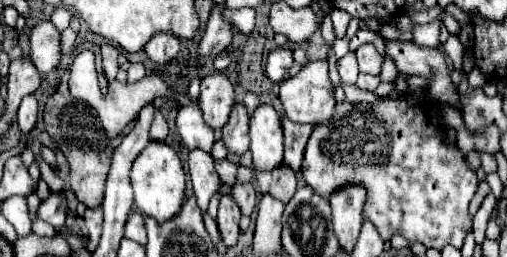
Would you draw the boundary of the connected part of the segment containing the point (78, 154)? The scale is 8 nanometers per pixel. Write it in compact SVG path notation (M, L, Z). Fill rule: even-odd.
M60 83L56 93L50 97L50 101L44 107L44 127L48 135L56 141L58 149L66 155L66 161L70 165L70 185L74 195L80 203L84 203L90 209L98 209L102 205L102 191L106 185L106 175L110 169L110 155L114 153L116 145L120 143L122 135L114 141L110 141L98 121L98 113L94 107L90 107L84 101L78 101L70 95L68 83Z

